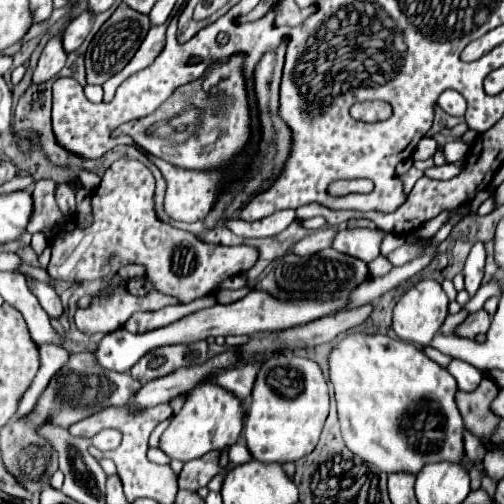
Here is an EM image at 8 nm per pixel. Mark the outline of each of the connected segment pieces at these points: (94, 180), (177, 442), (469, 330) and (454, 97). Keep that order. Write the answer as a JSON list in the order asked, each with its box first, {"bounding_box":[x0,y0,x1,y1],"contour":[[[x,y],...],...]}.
[{"bounding_box":[78,170,100,190],"contour":[[[80,170],[78,172],[78,180],[82,182],[82,186],[86,190],[94,190],[100,184],[100,176],[96,172],[92,172],[92,170]]]},{"bounding_box":[160,382,242,462],"contour":[[[210,382],[204,386],[198,386],[188,400],[184,402],[182,410],[172,418],[170,426],[160,436],[160,448],[164,454],[172,460],[190,462],[196,458],[202,458],[210,450],[222,450],[228,444],[236,444],[240,440],[242,432],[242,408],[240,400],[230,394],[228,390],[222,390],[218,384]]]},{"bounding_box":[456,310,492,338],"contour":[[[478,310],[474,314],[468,314],[468,318],[460,324],[460,328],[456,330],[456,334],[464,336],[464,338],[474,338],[476,334],[488,332],[490,322],[492,322],[492,316],[486,310]]]},{"bounding_box":[438,90,466,116],"contour":[[[444,90],[438,98],[438,106],[450,116],[464,116],[466,112],[466,100],[456,90]]]}]

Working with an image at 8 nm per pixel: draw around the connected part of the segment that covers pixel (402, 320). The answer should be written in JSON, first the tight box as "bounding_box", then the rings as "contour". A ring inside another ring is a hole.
{"bounding_box":[392,280,448,346],"contour":[[[420,280],[410,290],[406,290],[404,296],[398,300],[398,304],[394,306],[392,330],[400,340],[428,346],[428,342],[440,330],[446,316],[448,316],[448,296],[442,290],[442,286],[436,280]]]}

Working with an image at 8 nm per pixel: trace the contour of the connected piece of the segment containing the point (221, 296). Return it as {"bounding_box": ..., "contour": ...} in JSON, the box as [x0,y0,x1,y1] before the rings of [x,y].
{"bounding_box":[218,288,248,304],"contour":[[[240,288],[240,290],[222,290],[222,292],[218,292],[218,302],[222,302],[222,304],[230,304],[230,302],[236,302],[236,300],[240,300],[242,296],[246,296],[248,294],[248,288]]]}

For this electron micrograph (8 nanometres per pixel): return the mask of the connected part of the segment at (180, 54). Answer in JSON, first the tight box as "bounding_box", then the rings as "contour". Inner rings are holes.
{"bounding_box":[52,16,208,158],"contour":[[[175,16],[168,24],[166,46],[164,46],[162,54],[156,58],[156,62],[152,66],[148,66],[146,70],[140,70],[140,72],[132,74],[130,78],[126,78],[118,86],[112,102],[94,104],[84,96],[82,86],[74,78],[58,78],[52,86],[52,92],[54,92],[52,126],[54,126],[54,134],[56,134],[58,142],[64,148],[72,150],[74,154],[80,154],[84,158],[98,158],[98,156],[106,154],[108,150],[112,150],[120,143],[117,139],[112,139],[112,133],[117,132],[117,129],[124,122],[150,116],[154,110],[160,108],[160,104],[164,104],[172,96],[172,92],[178,86],[192,82],[194,76],[204,76],[204,70],[208,66],[202,64],[202,62],[206,62],[206,60],[202,60],[202,56],[198,56],[200,58],[198,64],[188,64],[188,60],[192,58],[192,50],[190,50],[190,44],[180,44],[178,42],[177,30],[178,17]],[[192,68],[194,68],[194,76],[186,76],[186,70],[192,70]]]}

